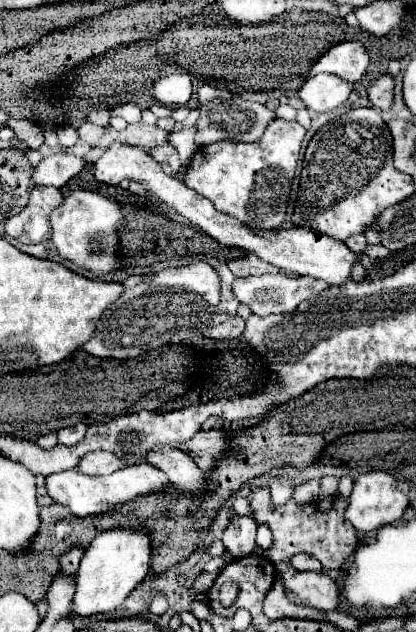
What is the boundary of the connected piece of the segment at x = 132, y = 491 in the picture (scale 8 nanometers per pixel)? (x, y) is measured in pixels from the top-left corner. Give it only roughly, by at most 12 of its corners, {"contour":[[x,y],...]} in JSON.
{"contour":[[148,463],[104,477],[78,467],[46,477],[48,495],[78,517],[166,487]]}

